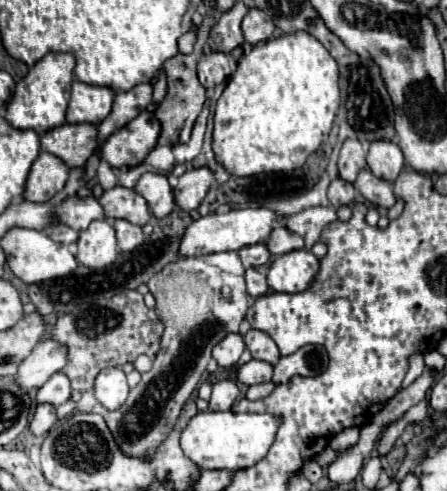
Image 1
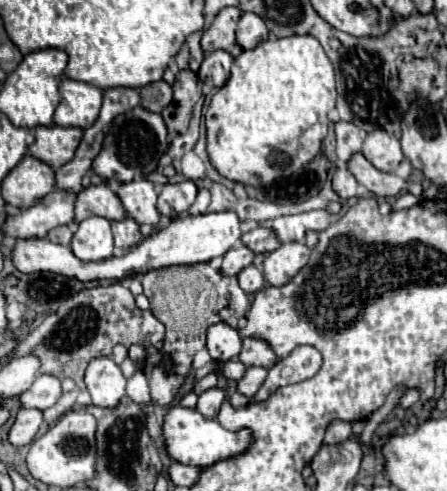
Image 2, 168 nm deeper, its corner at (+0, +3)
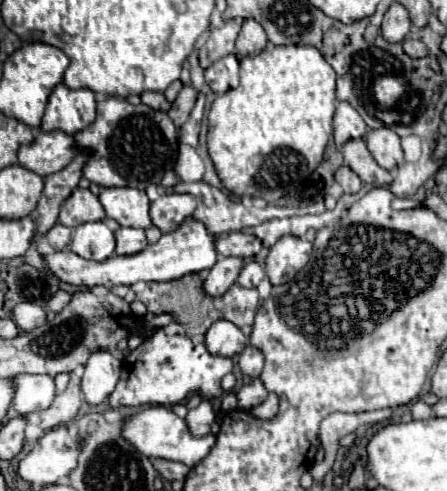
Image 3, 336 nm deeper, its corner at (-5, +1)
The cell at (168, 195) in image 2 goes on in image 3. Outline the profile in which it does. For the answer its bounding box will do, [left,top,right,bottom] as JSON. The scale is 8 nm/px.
[149,193,195,233]

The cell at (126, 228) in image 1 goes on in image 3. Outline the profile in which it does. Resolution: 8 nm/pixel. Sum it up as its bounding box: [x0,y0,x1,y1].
[115,227,147,255]

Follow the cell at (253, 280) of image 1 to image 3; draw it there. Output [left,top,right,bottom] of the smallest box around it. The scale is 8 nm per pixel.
[237,261,265,287]

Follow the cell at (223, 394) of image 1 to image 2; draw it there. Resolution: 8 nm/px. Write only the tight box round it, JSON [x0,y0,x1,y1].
[196,387,226,419]

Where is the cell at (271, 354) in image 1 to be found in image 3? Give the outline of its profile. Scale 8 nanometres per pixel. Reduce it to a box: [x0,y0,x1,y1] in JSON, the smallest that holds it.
[239,345,263,377]

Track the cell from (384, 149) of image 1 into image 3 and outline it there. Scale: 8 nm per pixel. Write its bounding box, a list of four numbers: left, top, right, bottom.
[365,127,403,171]

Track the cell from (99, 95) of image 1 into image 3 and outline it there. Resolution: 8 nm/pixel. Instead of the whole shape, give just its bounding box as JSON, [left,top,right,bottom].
[41,83,95,135]

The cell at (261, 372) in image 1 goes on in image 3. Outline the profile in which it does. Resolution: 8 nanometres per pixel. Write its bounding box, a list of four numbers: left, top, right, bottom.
[237,379,267,411]

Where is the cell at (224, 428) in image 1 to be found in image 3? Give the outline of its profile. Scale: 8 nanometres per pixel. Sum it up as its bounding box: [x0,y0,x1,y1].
[121,405,215,467]

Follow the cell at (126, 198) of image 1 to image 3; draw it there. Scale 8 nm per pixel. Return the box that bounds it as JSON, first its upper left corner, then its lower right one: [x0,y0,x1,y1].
[59,187,105,227]

